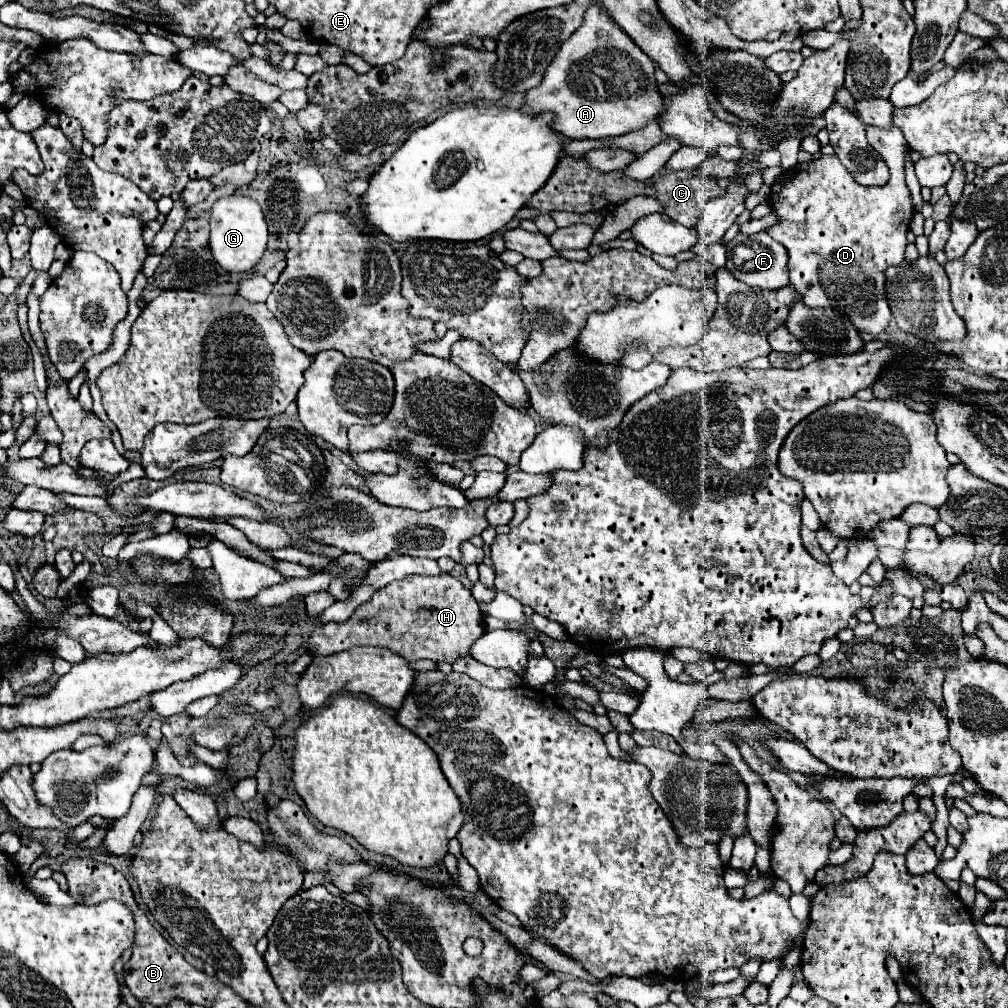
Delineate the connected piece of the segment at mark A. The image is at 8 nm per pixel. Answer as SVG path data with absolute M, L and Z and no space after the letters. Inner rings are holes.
M593 2L585 12L585 22L571 34L571 40L563 42L563 46L551 60L549 68L543 72L541 84L525 92L525 106L529 114L535 116L541 116L545 112L555 114L553 130L565 138L603 140L629 134L633 130L643 128L649 120L655 120L663 112L663 96L657 90L657 80L653 76L653 62L641 48L637 48L635 42L631 42L629 36L625 36L625 32L609 18L605 8L599 2ZM625 58L629 64L625 70L615 66L619 62L623 64ZM629 82L635 82L635 90L631 94L627 90Z

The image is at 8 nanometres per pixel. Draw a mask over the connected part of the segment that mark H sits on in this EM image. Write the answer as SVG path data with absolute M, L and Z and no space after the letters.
M449 574L441 576L407 576L379 590L369 602L359 606L347 622L329 622L311 636L309 652L327 656L353 646L389 648L401 658L455 662L469 656L471 644L483 634L481 610L469 590Z

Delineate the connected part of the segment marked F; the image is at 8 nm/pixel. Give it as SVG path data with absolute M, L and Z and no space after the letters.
M765 232L753 234L743 238L743 234L737 234L727 244L727 270L747 286L757 286L763 290L779 290L789 284L789 272L787 272L787 254L785 246L775 242L773 238L767 238Z

